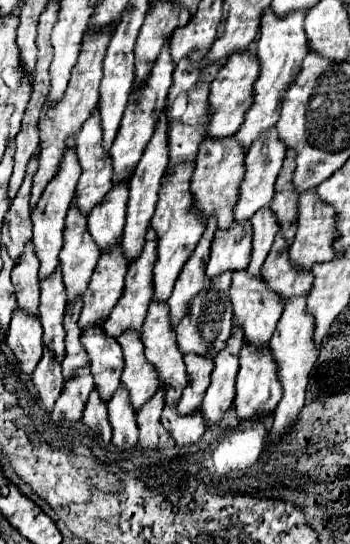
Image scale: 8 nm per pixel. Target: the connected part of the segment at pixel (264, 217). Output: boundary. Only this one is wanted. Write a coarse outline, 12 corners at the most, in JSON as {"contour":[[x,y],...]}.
{"contour":[[267,203],[251,217],[253,255],[247,271],[259,275],[279,231]]}

